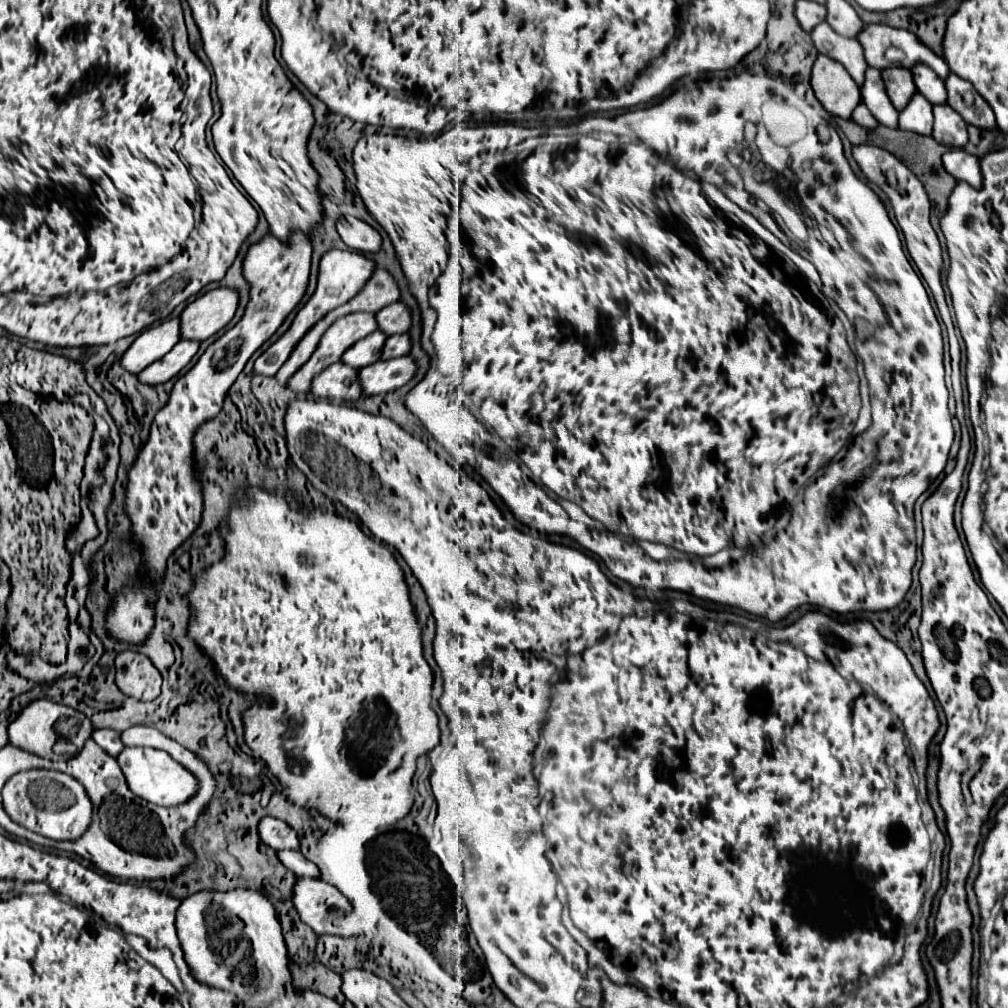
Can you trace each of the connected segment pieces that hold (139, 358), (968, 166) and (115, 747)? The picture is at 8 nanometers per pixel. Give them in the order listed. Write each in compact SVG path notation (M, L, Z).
M179 317L167 319L157 327L149 327L141 331L139 337L125 351L125 355L121 357L121 365L131 373L139 373L153 361L161 359L169 349L173 349L179 339Z
M961 149L947 151L943 155L943 165L957 181L967 181L971 187L981 187L981 167L975 155L969 155Z
M95 729L93 739L97 741L97 745L101 745L101 749L105 749L113 757L117 757L125 749L125 745L121 741L121 733L117 733L113 729Z

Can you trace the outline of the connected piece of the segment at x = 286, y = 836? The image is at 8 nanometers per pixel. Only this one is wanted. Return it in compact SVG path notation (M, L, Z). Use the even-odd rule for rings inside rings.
M263 817L259 823L259 837L263 843L273 847L275 851L281 849L295 849L299 851L297 831L291 831L291 827L275 817Z

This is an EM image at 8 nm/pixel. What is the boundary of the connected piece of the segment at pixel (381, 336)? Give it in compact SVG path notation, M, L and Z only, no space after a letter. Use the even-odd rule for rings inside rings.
M379 329L373 331L365 339L357 341L353 347L349 347L349 351L345 351L343 363L349 367L355 367L355 369L361 369L365 365L373 365L375 361L381 359L381 347L383 347L385 339L387 339L385 333L381 333Z

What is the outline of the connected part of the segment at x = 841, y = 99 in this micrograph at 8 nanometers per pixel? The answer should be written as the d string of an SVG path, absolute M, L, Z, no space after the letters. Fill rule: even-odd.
M819 55L813 65L811 87L815 91L815 97L821 101L821 105L831 115L843 119L851 119L855 107L861 101L861 91L857 83L853 83L845 67L841 67L841 63L825 55Z

